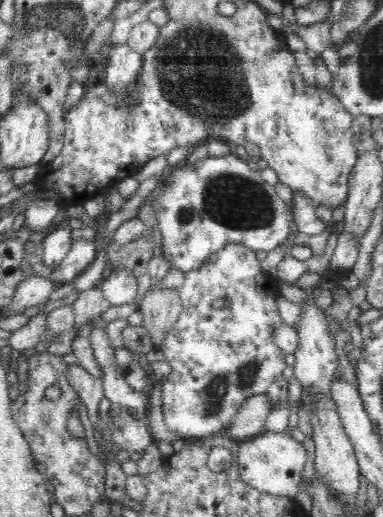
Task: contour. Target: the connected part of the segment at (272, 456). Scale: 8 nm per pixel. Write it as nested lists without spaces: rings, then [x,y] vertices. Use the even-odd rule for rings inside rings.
[[[262,431],[255,437],[241,441],[237,460],[240,477],[245,484],[275,496],[288,496],[295,500],[302,481],[307,450],[287,432]]]

